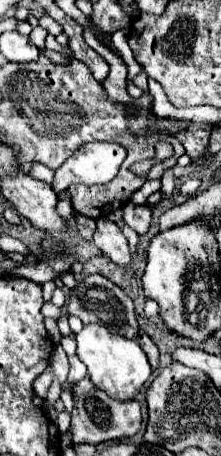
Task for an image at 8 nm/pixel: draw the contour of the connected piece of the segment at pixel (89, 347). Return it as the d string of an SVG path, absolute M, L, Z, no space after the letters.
M87 324L77 334L77 356L87 366L87 376L91 378L91 382L97 388L109 392L109 396L113 396L115 400L135 398L135 394L143 388L143 384L151 376L151 366L149 366L147 354L137 344L137 340L125 338L119 334L111 334L101 324Z

